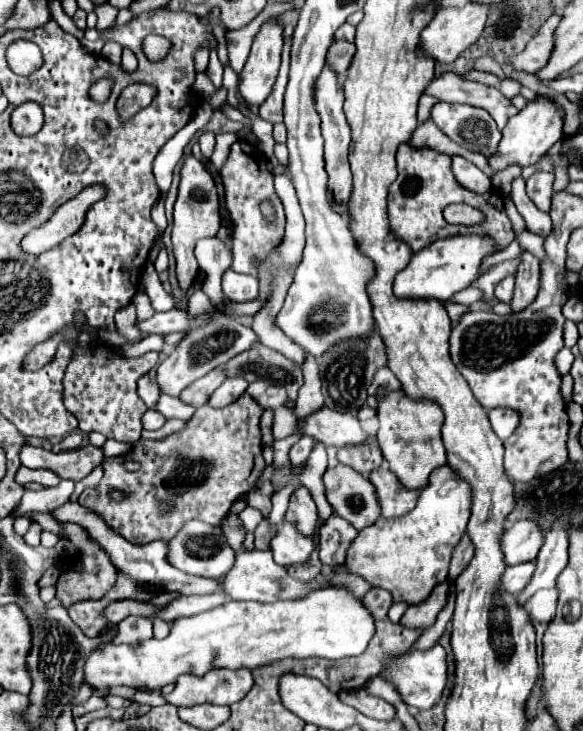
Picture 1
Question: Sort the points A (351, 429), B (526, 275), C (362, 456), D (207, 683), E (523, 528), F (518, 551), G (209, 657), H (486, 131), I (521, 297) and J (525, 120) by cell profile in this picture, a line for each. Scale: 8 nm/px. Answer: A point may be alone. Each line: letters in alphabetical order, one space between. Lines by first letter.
A
B I
C
D
E F
G
H
J

